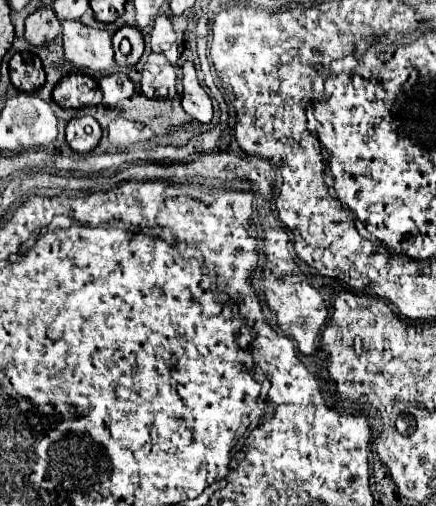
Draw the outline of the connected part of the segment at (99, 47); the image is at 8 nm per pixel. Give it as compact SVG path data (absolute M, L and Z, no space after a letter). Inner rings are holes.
M61 21L63 27L63 49L65 59L75 63L77 67L85 71L107 71L113 67L113 47L111 47L111 35L107 31L97 31L81 21Z

